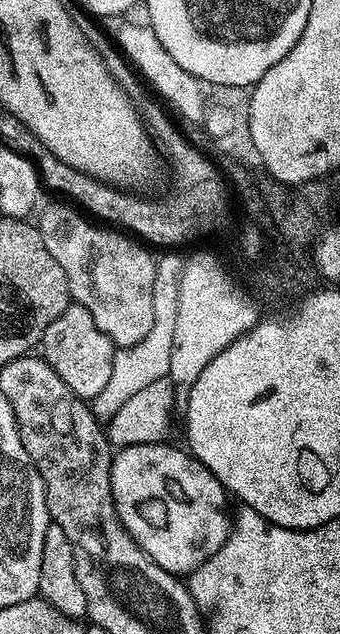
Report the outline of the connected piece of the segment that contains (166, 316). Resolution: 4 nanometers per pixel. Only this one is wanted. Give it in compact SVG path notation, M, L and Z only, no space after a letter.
M169 251L156 260L153 279L153 329L137 343L137 345L118 348L114 355L113 374L105 384L105 389L90 400L89 406L96 419L106 421L117 413L130 397L140 389L145 389L152 381L168 376L170 354L173 347L174 326L177 325L180 305L181 275L184 273L184 256L180 252Z

